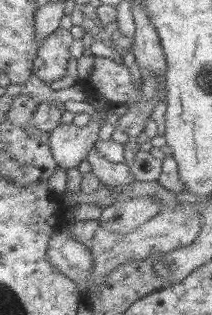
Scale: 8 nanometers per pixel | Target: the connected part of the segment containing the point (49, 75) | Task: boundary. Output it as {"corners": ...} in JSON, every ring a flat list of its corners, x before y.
{"corners":[[61,27,50,32,38,47,31,73,46,84,66,76,69,73,66,70,68,47,72,39,69,30]]}

